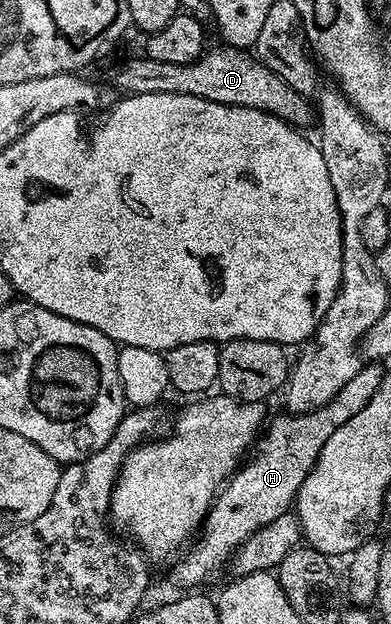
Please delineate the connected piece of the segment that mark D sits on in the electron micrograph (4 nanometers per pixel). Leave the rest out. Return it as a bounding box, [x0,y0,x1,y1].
[112,47,314,127]

